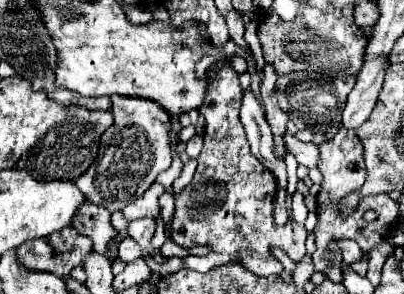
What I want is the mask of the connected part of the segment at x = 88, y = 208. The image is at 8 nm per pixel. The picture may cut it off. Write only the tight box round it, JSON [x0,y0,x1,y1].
[72,201,118,261]

